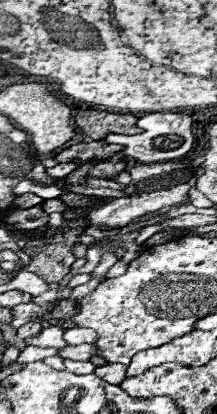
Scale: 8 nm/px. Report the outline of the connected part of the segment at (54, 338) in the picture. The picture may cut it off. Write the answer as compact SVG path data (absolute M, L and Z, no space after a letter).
M51 325L51 327L45 327L39 335L27 337L27 339L25 339L25 345L61 349L61 347L65 347L67 343L65 343L65 339L63 339L63 327L59 327L59 325Z

